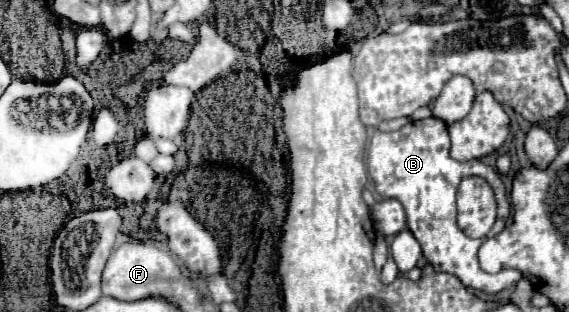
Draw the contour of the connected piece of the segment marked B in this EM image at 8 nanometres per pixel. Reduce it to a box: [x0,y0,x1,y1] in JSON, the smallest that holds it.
[368,116,522,294]

